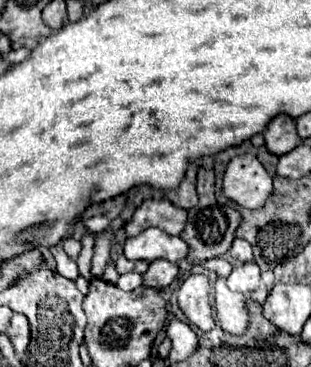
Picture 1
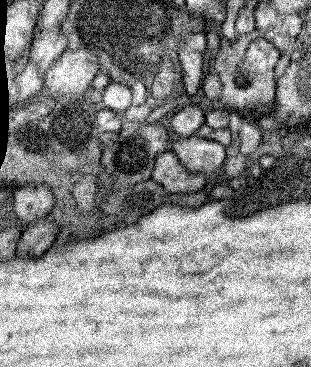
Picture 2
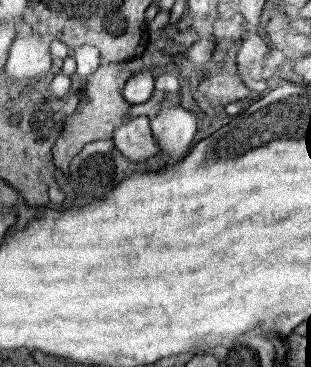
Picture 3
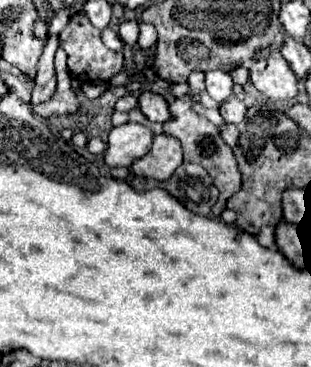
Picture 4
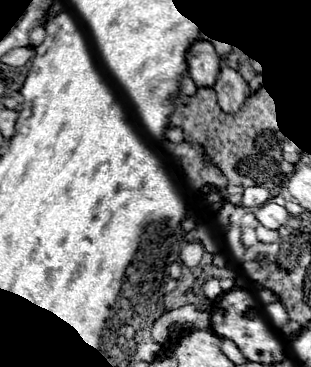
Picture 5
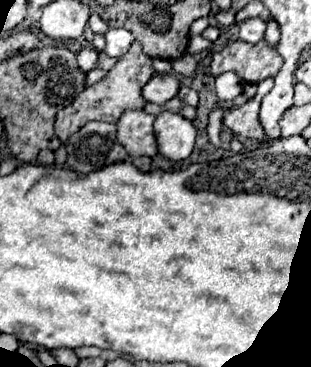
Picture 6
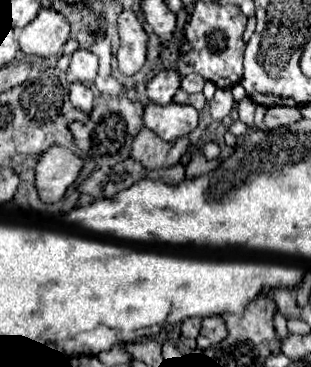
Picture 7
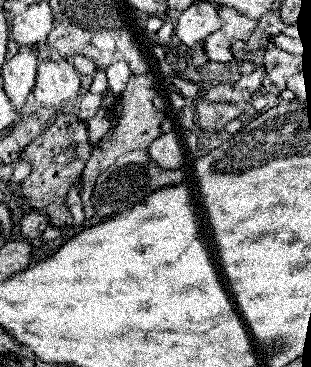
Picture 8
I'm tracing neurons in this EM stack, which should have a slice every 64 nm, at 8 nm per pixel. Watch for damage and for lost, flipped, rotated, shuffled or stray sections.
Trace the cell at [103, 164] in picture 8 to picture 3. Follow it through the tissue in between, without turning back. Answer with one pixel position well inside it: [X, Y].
[101, 107]

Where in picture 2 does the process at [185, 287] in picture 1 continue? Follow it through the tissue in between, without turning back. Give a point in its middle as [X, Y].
[163, 83]

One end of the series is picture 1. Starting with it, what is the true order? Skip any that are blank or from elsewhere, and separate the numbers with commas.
1, 7, 2, 5, 4, 6, 3, 8

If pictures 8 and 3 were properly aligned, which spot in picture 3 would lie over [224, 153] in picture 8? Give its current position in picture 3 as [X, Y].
[225, 135]

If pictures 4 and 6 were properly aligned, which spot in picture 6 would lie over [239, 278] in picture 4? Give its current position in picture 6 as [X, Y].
[16, 209]

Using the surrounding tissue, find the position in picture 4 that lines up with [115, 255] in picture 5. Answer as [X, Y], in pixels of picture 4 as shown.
[61, 199]

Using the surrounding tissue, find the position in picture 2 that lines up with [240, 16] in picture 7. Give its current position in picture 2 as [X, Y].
[272, 48]

